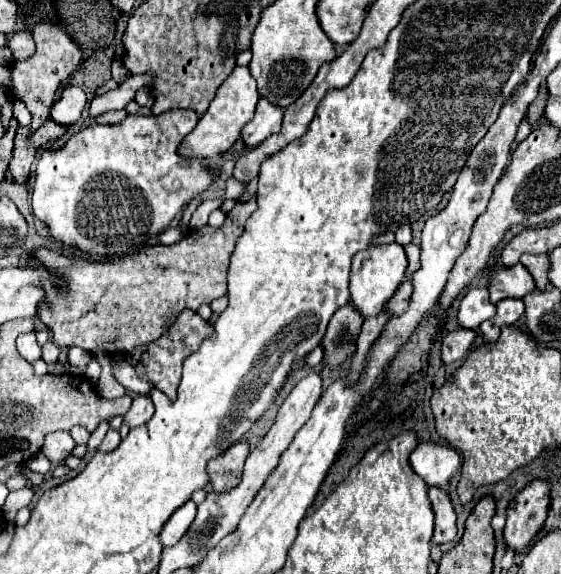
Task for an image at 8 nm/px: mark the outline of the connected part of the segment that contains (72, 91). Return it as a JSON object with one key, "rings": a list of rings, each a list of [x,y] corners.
{"rings":[[[66,86],[60,100],[52,106],[52,120],[62,126],[74,126],[86,106],[86,94],[78,86]]]}

